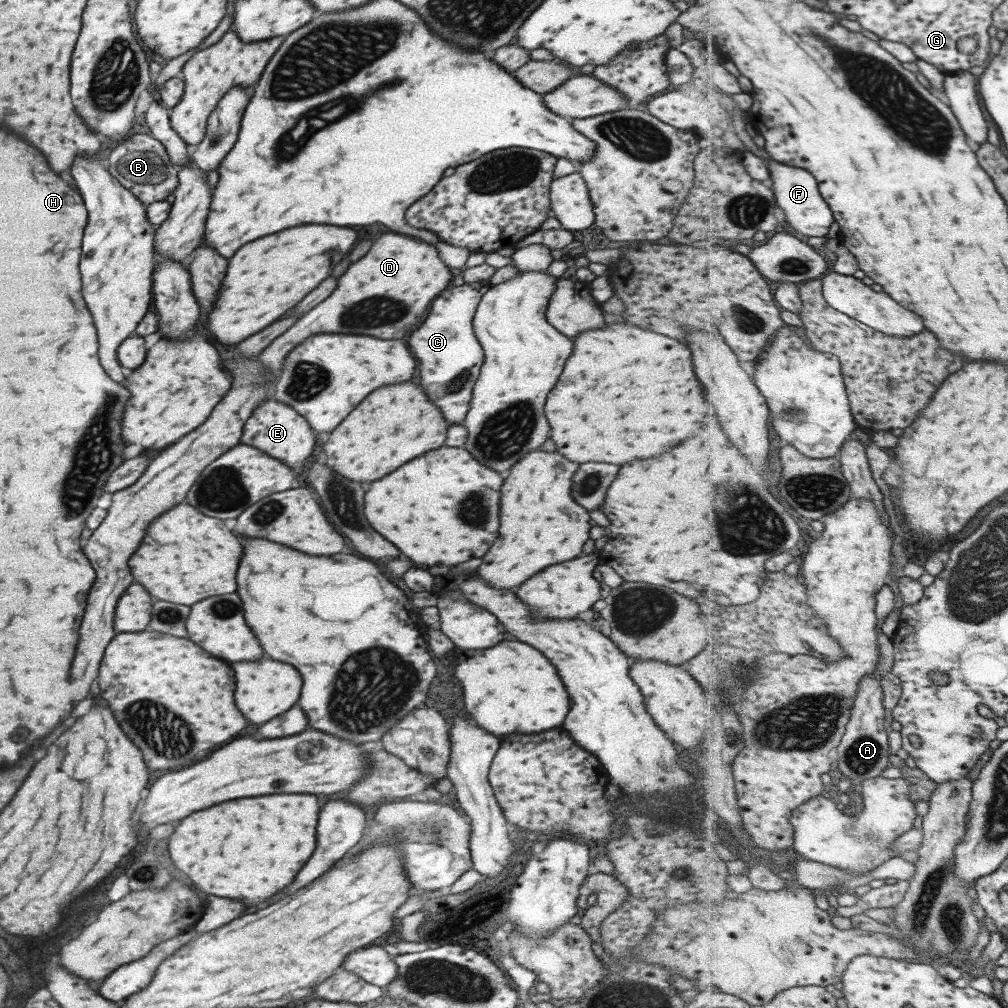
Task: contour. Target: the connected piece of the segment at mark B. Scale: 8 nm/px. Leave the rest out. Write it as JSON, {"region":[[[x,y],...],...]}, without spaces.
{"region":[[[131,135],[111,150],[104,163],[106,171],[144,205],[164,201],[178,185],[176,168],[168,160],[164,146],[151,135]]]}

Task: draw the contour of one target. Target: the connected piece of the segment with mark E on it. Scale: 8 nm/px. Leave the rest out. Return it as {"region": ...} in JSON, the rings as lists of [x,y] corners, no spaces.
{"region":[[[270,397],[263,400],[257,408],[253,408],[251,416],[246,418],[240,442],[258,448],[275,460],[281,460],[289,468],[297,468],[307,458],[311,458],[313,448],[315,448],[315,439],[316,437],[311,433],[311,428],[303,416],[298,415],[287,404],[281,404]]]}

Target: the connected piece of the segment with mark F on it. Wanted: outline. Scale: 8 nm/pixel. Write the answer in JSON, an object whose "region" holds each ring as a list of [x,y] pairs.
{"region":[[[773,158],[769,159],[768,166],[771,170],[772,188],[776,193],[777,205],[784,211],[790,231],[804,239],[812,236],[827,236],[835,218],[820,192],[819,182],[813,173]]]}

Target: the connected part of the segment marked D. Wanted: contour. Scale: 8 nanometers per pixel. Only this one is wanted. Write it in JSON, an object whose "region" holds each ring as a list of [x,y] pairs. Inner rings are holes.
{"region":[[[399,234],[379,236],[369,252],[355,260],[337,280],[337,288],[329,294],[327,300],[319,302],[309,314],[301,314],[293,327],[279,334],[257,355],[263,363],[263,376],[259,383],[277,382],[281,372],[283,359],[291,348],[301,344],[307,336],[317,332],[333,332],[333,334],[365,334],[381,340],[401,338],[405,332],[413,328],[425,314],[429,302],[447,288],[451,278],[449,268],[439,260],[433,246],[411,240]],[[399,294],[399,298],[395,298]]]}

